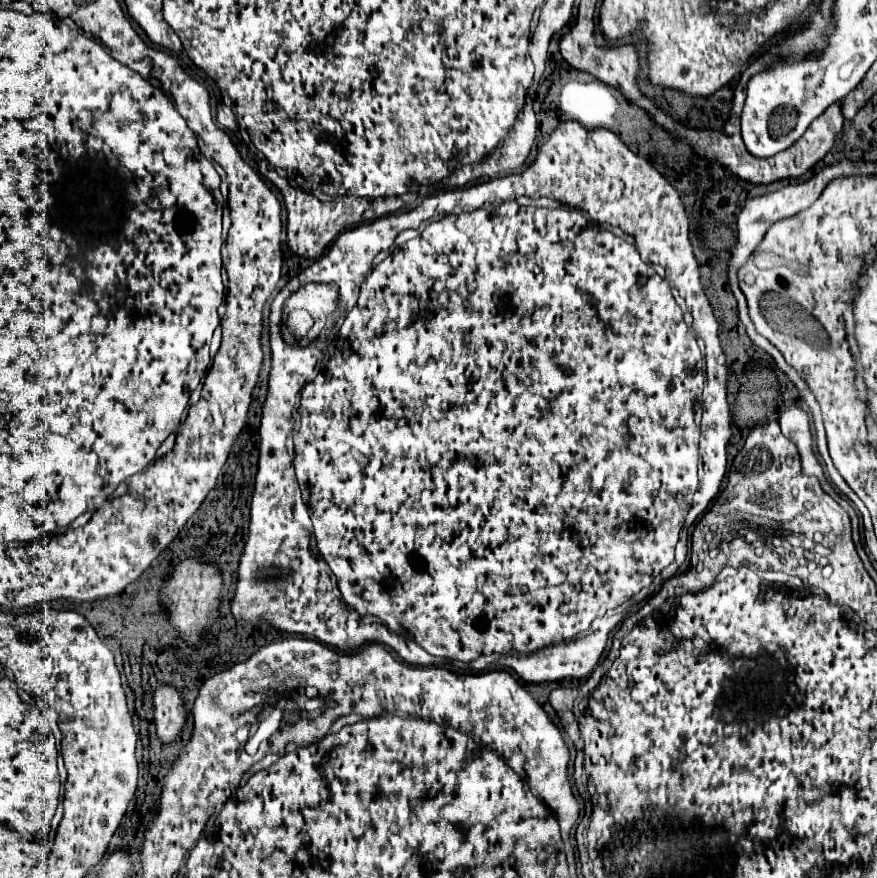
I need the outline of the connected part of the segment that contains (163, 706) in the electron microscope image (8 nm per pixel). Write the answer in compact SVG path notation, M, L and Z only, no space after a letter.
M161 686L155 692L155 724L157 724L157 736L161 742L169 744L177 740L181 734L181 728L185 724L187 712L183 708L183 700L179 692L173 686Z

